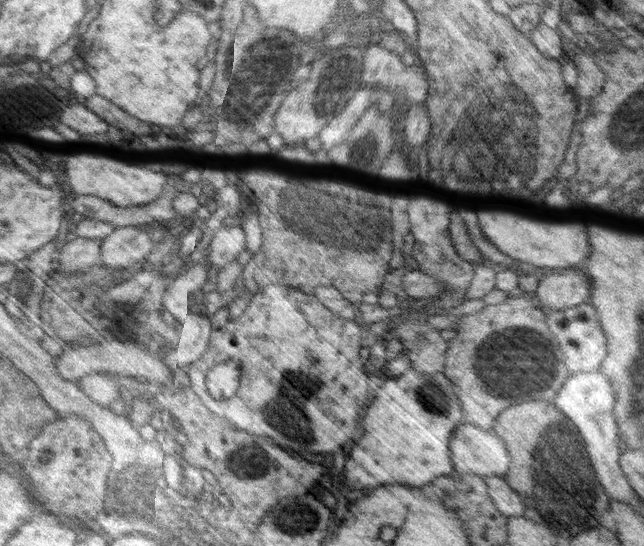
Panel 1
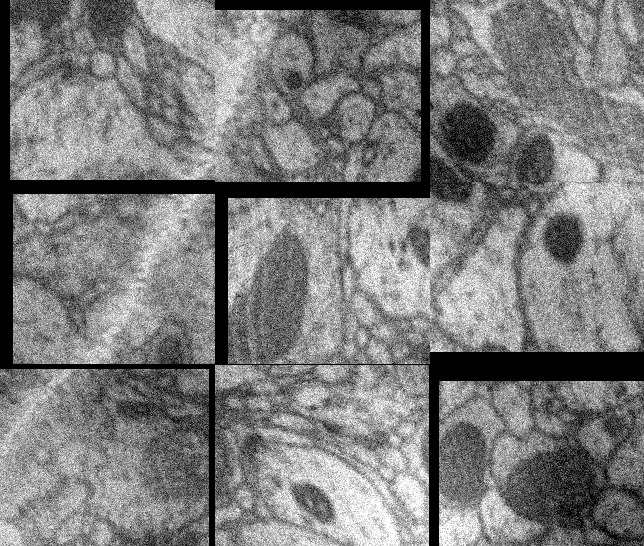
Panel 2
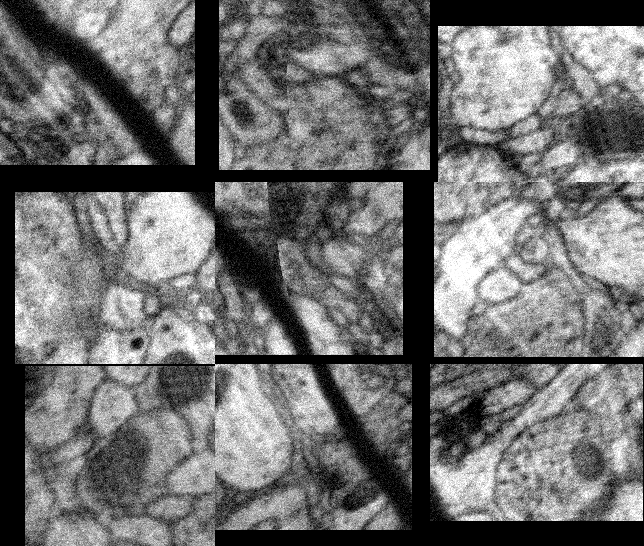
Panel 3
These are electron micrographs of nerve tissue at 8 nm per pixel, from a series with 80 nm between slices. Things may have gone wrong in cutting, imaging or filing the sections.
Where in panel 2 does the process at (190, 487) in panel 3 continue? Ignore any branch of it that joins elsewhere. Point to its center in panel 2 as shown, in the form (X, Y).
(513, 402)

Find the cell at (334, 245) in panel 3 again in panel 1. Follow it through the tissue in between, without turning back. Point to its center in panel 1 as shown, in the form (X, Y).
(224, 246)

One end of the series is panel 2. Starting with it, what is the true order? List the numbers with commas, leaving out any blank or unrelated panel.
2, 1, 3

